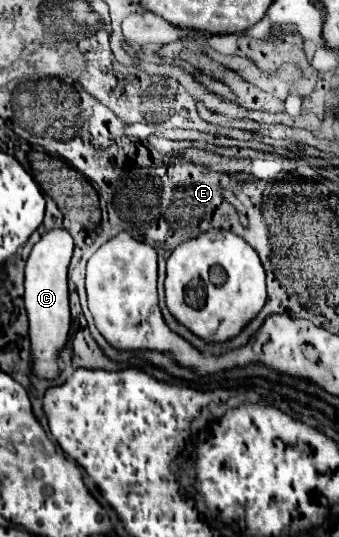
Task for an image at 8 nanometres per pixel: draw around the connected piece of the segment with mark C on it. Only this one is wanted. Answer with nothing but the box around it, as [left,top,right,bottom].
[26,228,74,378]

